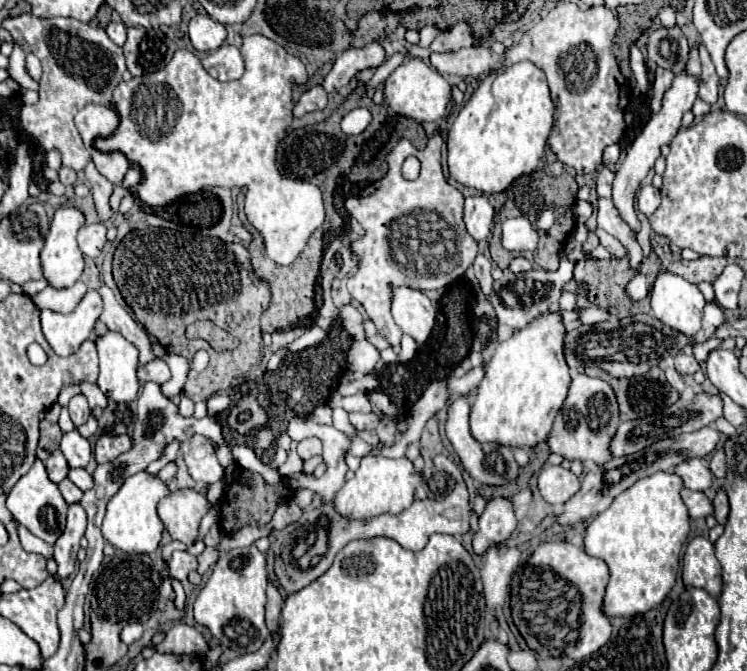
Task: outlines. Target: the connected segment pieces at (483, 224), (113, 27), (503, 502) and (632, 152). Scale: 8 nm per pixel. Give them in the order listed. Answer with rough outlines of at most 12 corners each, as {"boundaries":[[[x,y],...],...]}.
{"boundaries":[[[489,195],[465,197],[465,225],[475,241],[493,225]],[[109,23],[105,27],[109,39],[119,47],[125,43],[123,23]],[[507,497],[487,501],[473,535],[475,553],[509,539],[517,525]],[[675,73],[653,115],[627,149],[613,203],[633,233],[635,193],[697,99],[699,79]]]}

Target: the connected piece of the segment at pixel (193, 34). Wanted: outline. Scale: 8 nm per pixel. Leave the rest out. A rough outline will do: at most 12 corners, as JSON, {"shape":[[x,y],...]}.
{"shape":[[209,15],[189,21],[189,39],[197,51],[211,53],[227,37]]}

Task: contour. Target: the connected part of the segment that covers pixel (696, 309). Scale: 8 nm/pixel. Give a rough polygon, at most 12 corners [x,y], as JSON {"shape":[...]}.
{"shape":[[661,271],[651,315],[693,337],[705,299],[697,285]]}

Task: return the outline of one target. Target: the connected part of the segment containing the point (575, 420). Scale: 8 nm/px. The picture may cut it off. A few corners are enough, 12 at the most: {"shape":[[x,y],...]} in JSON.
{"shape":[[573,375],[547,445],[569,461],[613,459],[613,389]]}

